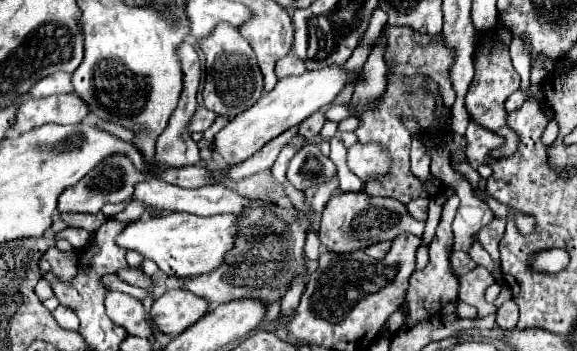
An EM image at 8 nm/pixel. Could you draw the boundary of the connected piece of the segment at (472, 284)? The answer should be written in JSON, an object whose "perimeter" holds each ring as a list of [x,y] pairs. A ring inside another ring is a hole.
{"perimeter":[[[476,267],[474,271],[460,277],[460,299],[478,307],[476,319],[484,319],[496,311],[492,303],[484,301],[484,293],[482,293],[490,283],[494,283],[494,277],[484,267]]]}

